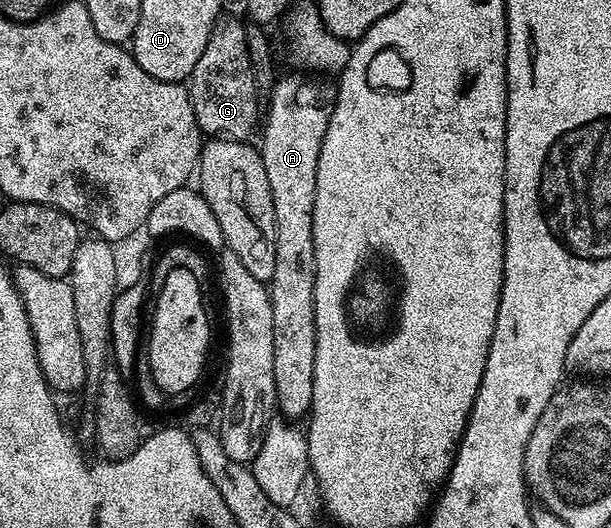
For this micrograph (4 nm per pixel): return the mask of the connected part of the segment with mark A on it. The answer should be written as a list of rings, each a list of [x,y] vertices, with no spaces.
[[[304,74],[308,76],[282,76],[279,75],[275,79],[273,88],[269,89],[268,96],[270,96],[270,109],[265,109],[264,123],[260,128],[260,136],[262,132],[262,144],[260,143],[260,151],[262,153],[262,161],[264,162],[264,170],[268,174],[268,186],[272,190],[272,210],[276,214],[276,270],[272,270],[272,278],[268,281],[268,287],[270,290],[270,301],[272,302],[272,326],[274,327],[274,361],[272,362],[272,370],[274,371],[274,377],[276,378],[276,408],[283,417],[289,418],[291,421],[298,422],[302,416],[305,417],[310,410],[310,403],[312,402],[312,366],[316,362],[316,318],[314,317],[314,247],[312,246],[312,206],[314,205],[314,199],[316,198],[316,166],[320,162],[320,146],[324,142],[324,134],[328,134],[328,122],[332,118],[332,110],[334,109],[334,97],[336,95],[335,89],[330,88],[326,84],[321,84],[318,80],[313,80],[313,75]]]

